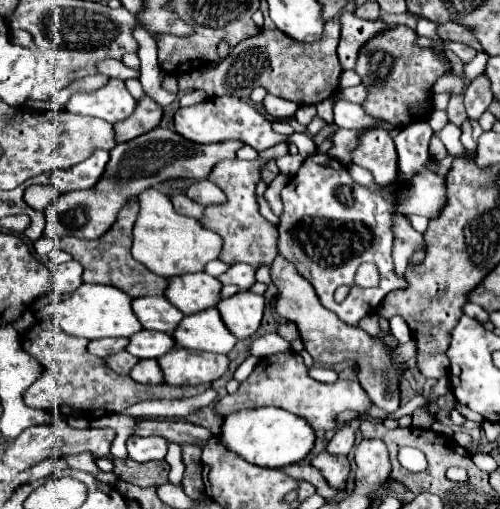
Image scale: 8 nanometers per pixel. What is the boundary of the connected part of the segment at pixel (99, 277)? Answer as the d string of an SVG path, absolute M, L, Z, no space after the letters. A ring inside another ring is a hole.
M132 198L122 208L122 212L118 214L118 220L114 222L112 230L108 230L100 240L78 240L74 236L60 238L60 248L66 250L68 254L72 254L72 258L78 260L84 266L82 280L86 284L108 284L108 286L116 286L122 292L126 292L130 298L140 298L140 296L150 296L150 294L162 294L164 292L166 280L160 278L160 276L156 276L154 272L150 272L142 264L138 264L132 258L132 254L130 254L132 226L136 222L136 216L138 216L138 202L136 202L136 198Z

